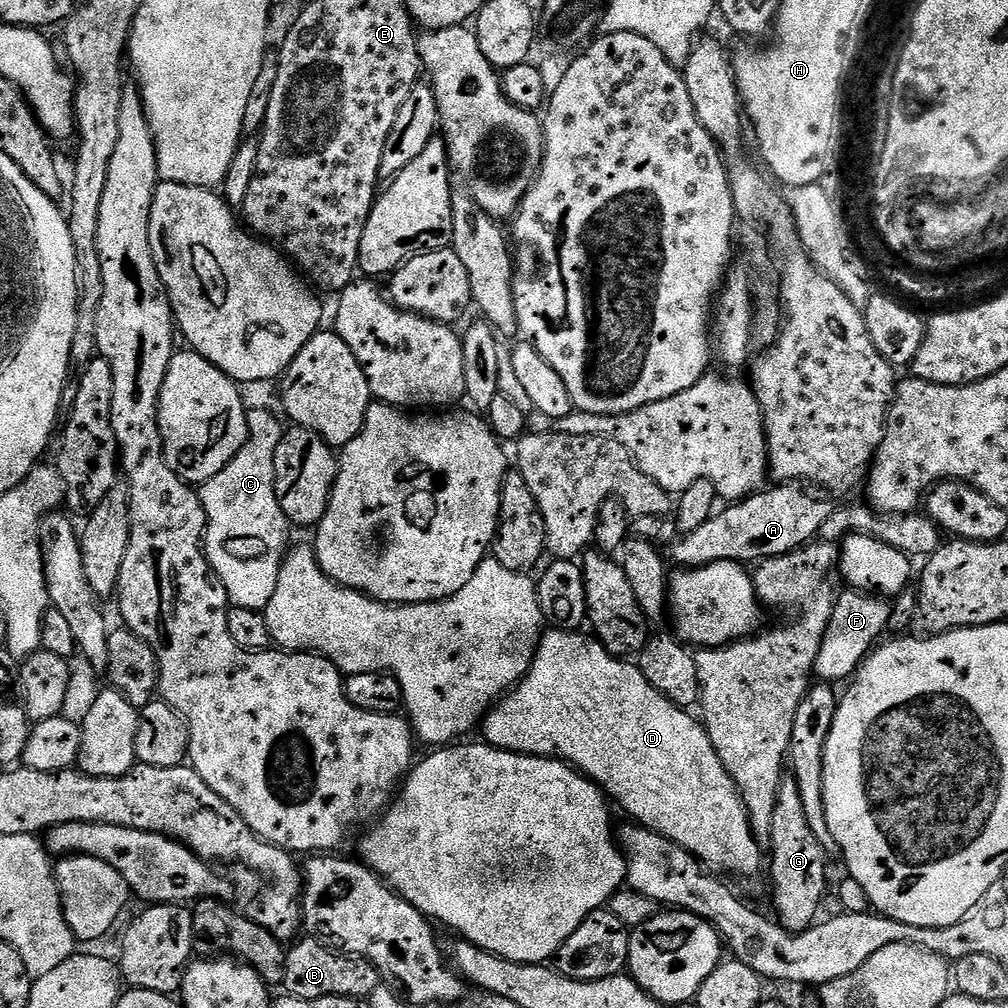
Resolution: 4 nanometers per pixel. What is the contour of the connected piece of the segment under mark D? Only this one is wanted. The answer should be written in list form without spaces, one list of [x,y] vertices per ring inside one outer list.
[[[548,630],[541,635],[540,646],[536,650],[536,657],[532,660],[528,673],[484,717],[482,721],[482,729],[484,728],[483,739],[491,744],[493,748],[503,748],[505,752],[522,752],[525,756],[559,757],[559,759],[571,764],[573,768],[583,772],[595,784],[600,785],[615,803],[617,800],[633,816],[631,819],[637,825],[648,828],[651,832],[662,834],[670,842],[674,842],[684,849],[685,852],[689,852],[691,856],[696,857],[701,864],[709,869],[715,870],[720,874],[733,872],[736,876],[754,875],[760,868],[760,848],[756,845],[758,840],[752,831],[752,821],[748,819],[748,812],[744,808],[736,783],[732,781],[730,774],[726,774],[726,770],[710,742],[708,732],[705,730],[703,723],[697,717],[695,720],[691,716],[693,714],[691,711],[681,708],[679,704],[670,702],[661,692],[654,690],[654,686],[650,686],[650,682],[635,663],[612,655],[599,640],[591,635],[588,635],[589,637],[583,636],[582,633],[583,631],[580,630]]]

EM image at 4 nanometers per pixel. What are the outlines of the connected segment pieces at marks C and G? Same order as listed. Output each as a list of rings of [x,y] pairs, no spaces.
[[[264,408],[251,409],[248,412],[248,437],[242,450],[238,450],[238,454],[221,472],[214,474],[214,478],[210,478],[198,488],[208,519],[208,530],[202,541],[204,555],[208,557],[208,564],[216,579],[222,582],[229,601],[237,608],[262,610],[267,606],[270,598],[274,598],[274,586],[278,582],[280,567],[284,565],[284,557],[290,548],[290,525],[276,497],[274,458],[286,431],[285,425],[280,425],[281,417],[277,416]]]
[[[791,774],[785,775],[780,781],[778,800],[772,820],[768,824],[766,843],[772,847],[772,900],[776,903],[775,919],[788,932],[804,932],[817,923],[821,915],[820,903],[823,902],[824,891],[828,888],[828,860],[824,857],[825,845],[816,837],[814,830],[810,830],[806,809],[802,806],[802,794],[798,794],[796,780]]]

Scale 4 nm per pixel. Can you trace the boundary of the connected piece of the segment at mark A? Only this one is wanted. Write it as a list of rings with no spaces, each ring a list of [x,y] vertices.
[[[778,484],[727,505],[724,512],[715,513],[698,529],[685,533],[672,545],[672,558],[677,567],[694,569],[714,561],[734,561],[743,564],[780,557],[811,543],[832,511],[833,505],[818,500],[796,484]]]

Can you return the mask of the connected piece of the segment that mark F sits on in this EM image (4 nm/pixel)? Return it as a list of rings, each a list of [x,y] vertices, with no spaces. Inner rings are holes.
[[[845,590],[835,597],[832,606],[832,617],[828,623],[826,634],[822,638],[822,650],[818,650],[818,658],[814,669],[815,675],[824,682],[847,681],[860,671],[868,653],[877,647],[880,635],[890,628],[892,609],[887,599],[867,591]]]

